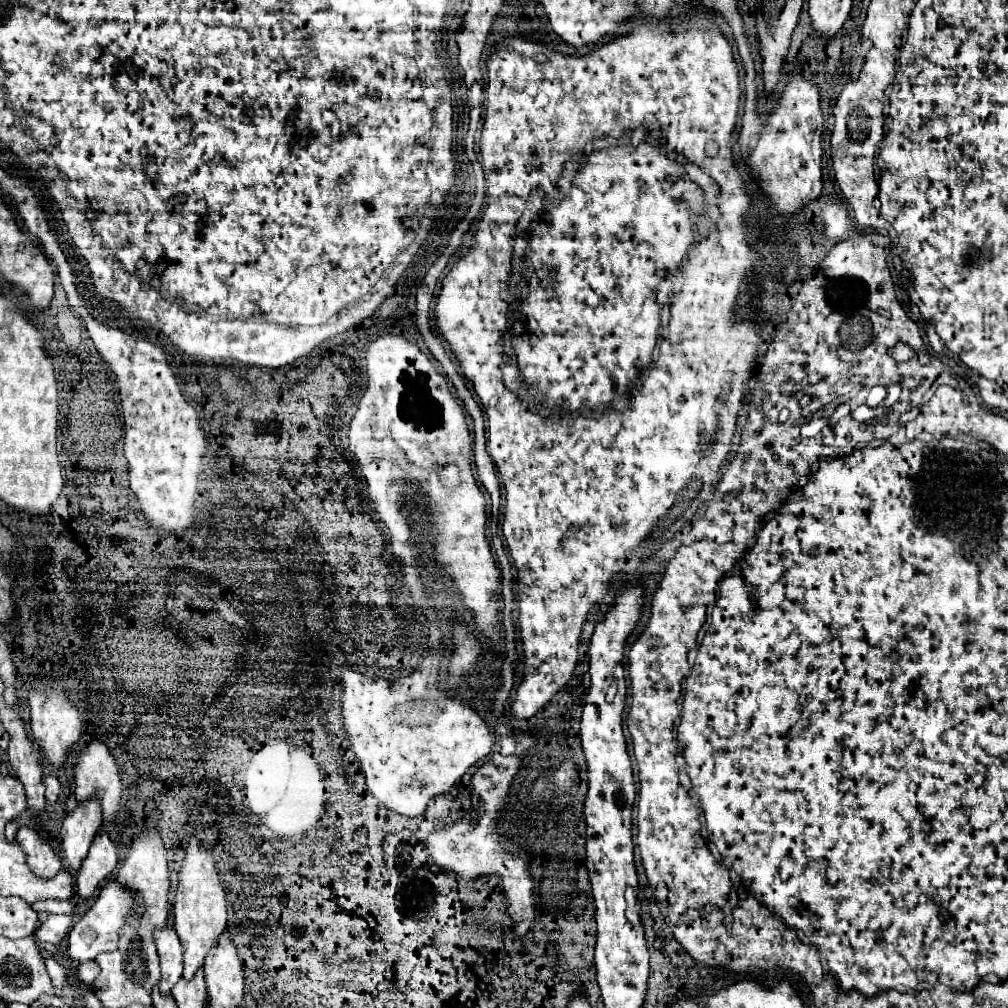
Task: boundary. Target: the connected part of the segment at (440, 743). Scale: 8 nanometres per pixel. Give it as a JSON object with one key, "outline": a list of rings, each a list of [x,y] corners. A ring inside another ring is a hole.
{"outline":[[[428,657],[424,661],[428,661],[426,671],[422,673],[418,669],[412,675],[406,675],[404,687],[398,687],[398,683],[390,685],[384,679],[376,681],[352,669],[342,675],[342,697],[346,699],[346,703],[342,703],[342,729],[346,731],[348,741],[358,755],[366,775],[366,785],[386,809],[406,817],[422,815],[432,797],[442,795],[460,783],[462,775],[480,759],[490,755],[494,747],[494,733],[486,719],[478,715],[472,705],[464,703],[458,693],[438,685],[438,657],[432,657],[432,661]]]}

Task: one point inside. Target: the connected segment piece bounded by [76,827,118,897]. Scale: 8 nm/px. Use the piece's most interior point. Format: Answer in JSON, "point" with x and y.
{"point":[101,860]}

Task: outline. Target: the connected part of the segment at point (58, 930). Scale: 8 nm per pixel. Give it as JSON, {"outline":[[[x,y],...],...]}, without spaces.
{"outline":[[[50,915],[46,923],[40,927],[40,931],[36,933],[36,939],[56,945],[70,933],[72,923],[74,923],[72,915]]]}

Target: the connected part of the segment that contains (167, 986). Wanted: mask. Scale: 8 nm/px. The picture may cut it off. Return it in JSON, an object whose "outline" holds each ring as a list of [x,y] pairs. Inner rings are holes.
{"outline":[[[164,927],[154,931],[154,943],[162,965],[162,979],[158,987],[164,995],[170,995],[174,983],[182,977],[182,941],[172,927]]]}

